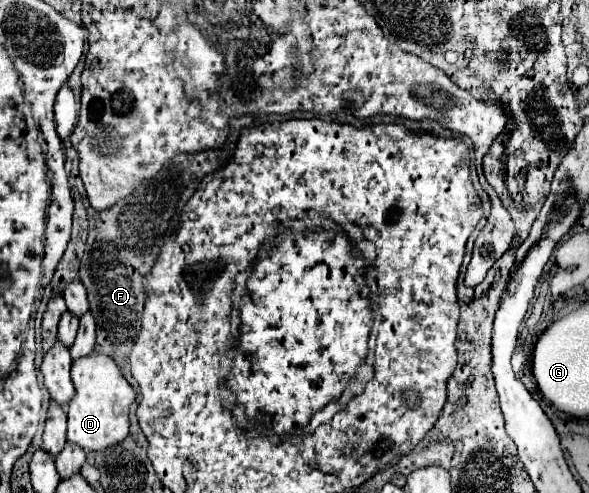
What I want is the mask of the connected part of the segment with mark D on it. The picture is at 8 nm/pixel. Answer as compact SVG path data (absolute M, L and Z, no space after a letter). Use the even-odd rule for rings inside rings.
M96 351L88 357L76 359L72 365L72 381L76 385L76 395L68 403L68 441L90 453L104 451L110 445L126 439L128 407L134 403L136 393L124 379L114 359Z

